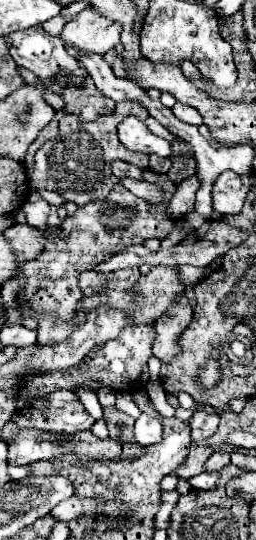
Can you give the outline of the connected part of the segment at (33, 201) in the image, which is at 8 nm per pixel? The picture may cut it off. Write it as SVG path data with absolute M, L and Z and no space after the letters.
M31 193L27 203L23 205L23 211L25 211L25 217L27 217L27 225L29 227L35 227L39 231L47 229L47 217L49 217L49 203L43 201L39 197L39 193Z

